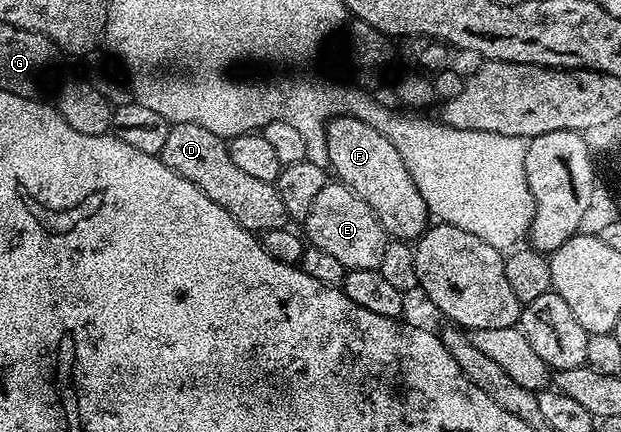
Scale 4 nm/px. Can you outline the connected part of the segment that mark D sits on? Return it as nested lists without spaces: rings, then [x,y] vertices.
[[[190,122],[172,123],[159,157],[167,168],[191,180],[191,184],[215,200],[215,204],[226,210],[243,229],[254,232],[286,229],[290,216],[276,185],[242,172],[231,161],[226,139],[220,138],[215,132],[207,132],[207,128],[199,128],[199,124]]]

